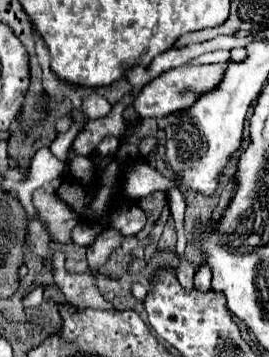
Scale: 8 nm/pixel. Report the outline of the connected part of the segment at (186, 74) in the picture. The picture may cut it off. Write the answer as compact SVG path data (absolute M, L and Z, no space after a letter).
M216 63L216 65L182 65L176 69L166 71L166 75L160 75L154 79L154 83L148 83L142 93L134 101L134 109L140 113L140 117L166 117L174 111L190 109L198 95L204 95L218 87L226 73L226 63Z

